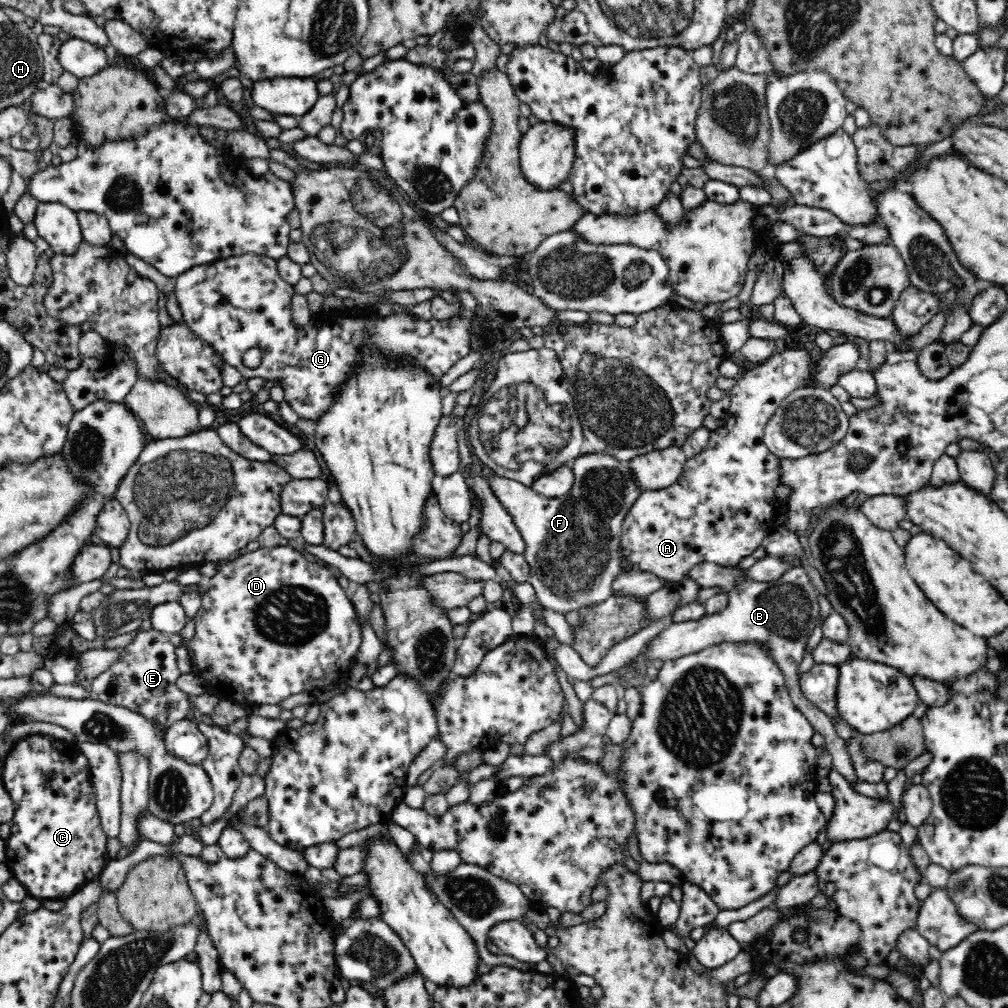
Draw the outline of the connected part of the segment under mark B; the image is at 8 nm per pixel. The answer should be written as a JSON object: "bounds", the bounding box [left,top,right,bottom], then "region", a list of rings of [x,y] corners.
{"bounds":[640,563,859,786],"region":[[[795,563],[795,566],[776,580],[751,581],[742,587],[727,591],[726,594],[729,597],[728,606],[722,612],[706,614],[700,620],[672,623],[647,641],[640,651],[640,658],[646,658],[647,664],[651,665],[654,660],[676,660],[678,657],[695,654],[711,644],[724,641],[754,642],[758,645],[766,643],[772,657],[784,673],[792,702],[810,721],[815,733],[824,737],[823,746],[832,755],[833,768],[854,786],[854,782],[859,782],[859,778],[854,772],[846,742],[836,733],[832,719],[804,696],[799,685],[799,666],[804,658],[808,638],[817,634],[814,628],[820,624],[818,590],[811,582],[811,570]]]}

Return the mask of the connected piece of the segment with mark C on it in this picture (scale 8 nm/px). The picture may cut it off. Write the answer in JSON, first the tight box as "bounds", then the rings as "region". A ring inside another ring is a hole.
{"bounds":[1,734,111,900],"region":[[[34,734],[14,742],[3,759],[2,768],[1,781],[16,805],[12,820],[7,822],[10,825],[10,834],[5,840],[6,866],[10,868],[11,876],[21,882],[31,896],[40,900],[67,900],[73,893],[81,891],[86,883],[99,878],[111,861],[106,846],[109,836],[102,828],[100,813],[96,807],[96,793],[87,758],[76,742]],[[46,772],[57,772],[57,775],[46,779]]]}

